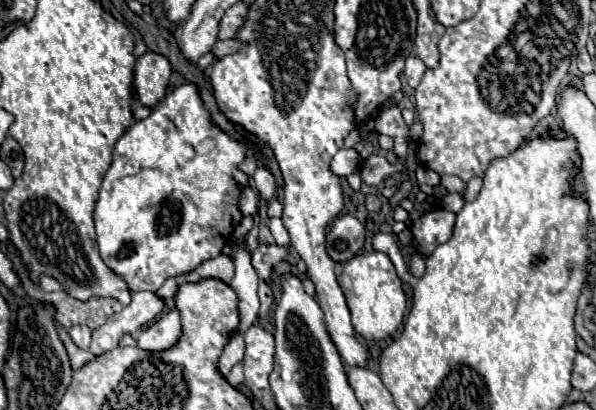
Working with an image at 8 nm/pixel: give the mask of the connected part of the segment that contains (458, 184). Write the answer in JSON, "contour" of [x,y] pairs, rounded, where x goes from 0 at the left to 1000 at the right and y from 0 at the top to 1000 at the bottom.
{"contour":[[[738,429],[738,449],[752,463],[752,468],[779,468],[782,449],[768,434],[768,429]]]}

